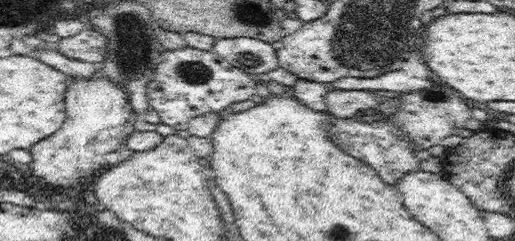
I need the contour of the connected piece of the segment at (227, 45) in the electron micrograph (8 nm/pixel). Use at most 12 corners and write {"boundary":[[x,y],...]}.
{"boundary":[[252,38],[216,39],[212,51],[249,74],[279,67],[277,50]]}

